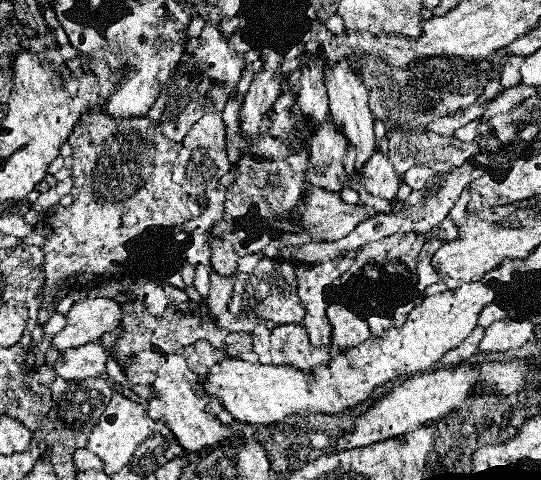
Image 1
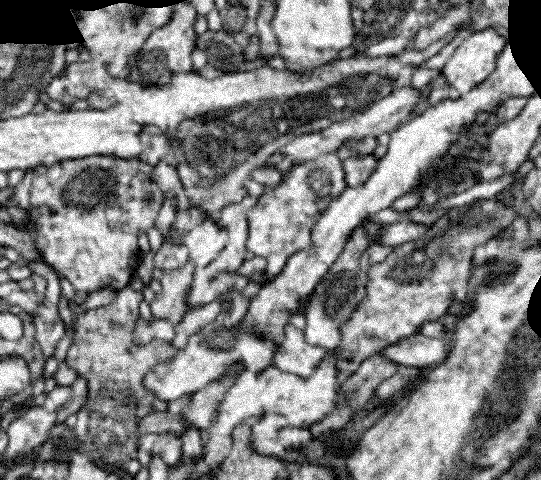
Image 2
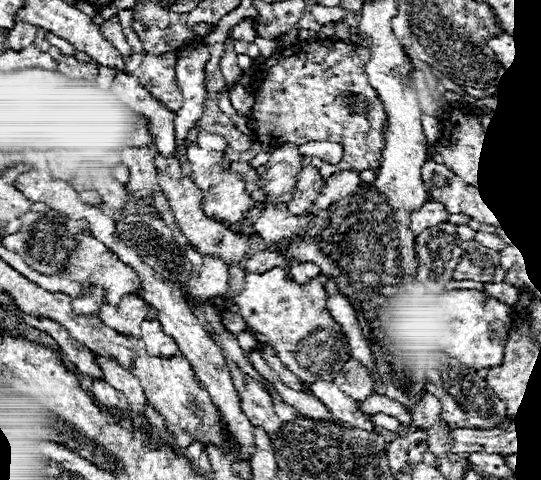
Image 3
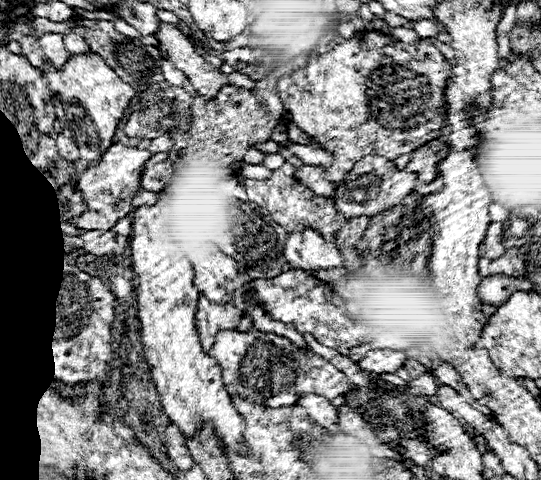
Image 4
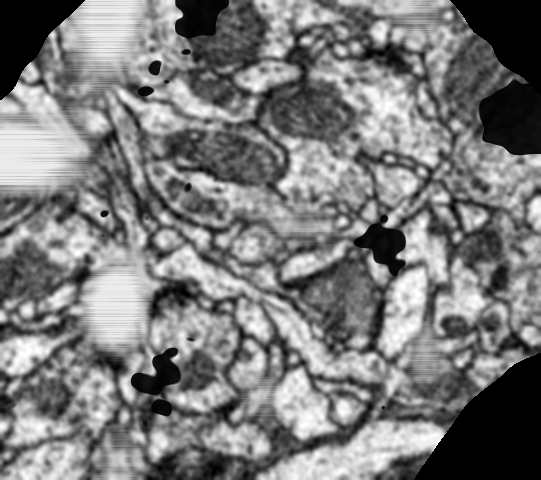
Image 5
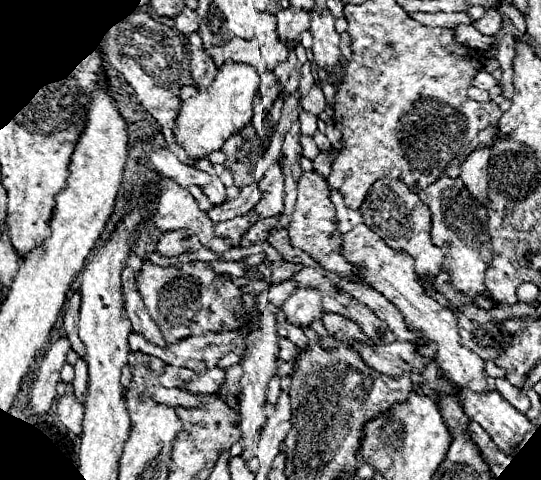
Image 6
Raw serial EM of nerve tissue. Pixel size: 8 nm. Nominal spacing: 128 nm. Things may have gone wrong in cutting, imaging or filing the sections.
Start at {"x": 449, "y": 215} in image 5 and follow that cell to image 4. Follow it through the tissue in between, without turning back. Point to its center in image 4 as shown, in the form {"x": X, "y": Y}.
{"x": 164, "y": 145}

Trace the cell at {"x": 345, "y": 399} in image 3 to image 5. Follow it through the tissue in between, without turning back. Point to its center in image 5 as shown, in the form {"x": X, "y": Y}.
{"x": 164, "y": 240}

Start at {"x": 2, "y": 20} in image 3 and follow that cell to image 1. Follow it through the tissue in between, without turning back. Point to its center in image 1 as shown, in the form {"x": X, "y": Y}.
{"x": 10, "y": 436}

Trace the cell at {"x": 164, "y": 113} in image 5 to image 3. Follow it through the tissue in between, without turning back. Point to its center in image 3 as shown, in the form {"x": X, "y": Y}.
{"x": 308, "y": 185}

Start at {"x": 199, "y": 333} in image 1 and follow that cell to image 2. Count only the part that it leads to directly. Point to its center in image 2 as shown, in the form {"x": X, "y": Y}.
{"x": 103, "y": 351}

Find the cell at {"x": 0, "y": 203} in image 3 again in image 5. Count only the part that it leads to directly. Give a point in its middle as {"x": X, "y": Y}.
{"x": 413, "y": 242}

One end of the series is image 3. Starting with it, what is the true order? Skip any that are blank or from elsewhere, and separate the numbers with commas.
3, 2, 4, 1, 6, 5

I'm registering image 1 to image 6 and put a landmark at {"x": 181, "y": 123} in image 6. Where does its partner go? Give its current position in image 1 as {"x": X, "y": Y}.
{"x": 271, "y": 407}

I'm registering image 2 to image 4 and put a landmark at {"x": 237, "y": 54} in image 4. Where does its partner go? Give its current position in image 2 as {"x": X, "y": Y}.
{"x": 41, "y": 354}

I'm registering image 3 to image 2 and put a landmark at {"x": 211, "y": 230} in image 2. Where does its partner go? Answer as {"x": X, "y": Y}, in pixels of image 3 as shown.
{"x": 267, "y": 240}

